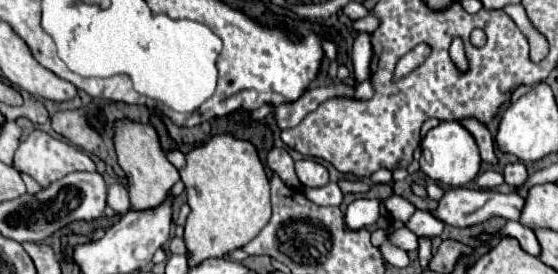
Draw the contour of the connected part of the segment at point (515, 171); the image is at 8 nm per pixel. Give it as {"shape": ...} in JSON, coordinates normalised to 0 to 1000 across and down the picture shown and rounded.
{"shape":[[[928,591],[910,599],[907,620],[903,620],[903,657],[914,679],[935,679],[943,664],[943,650],[946,650],[946,628],[943,628],[939,599],[928,599]]]}

